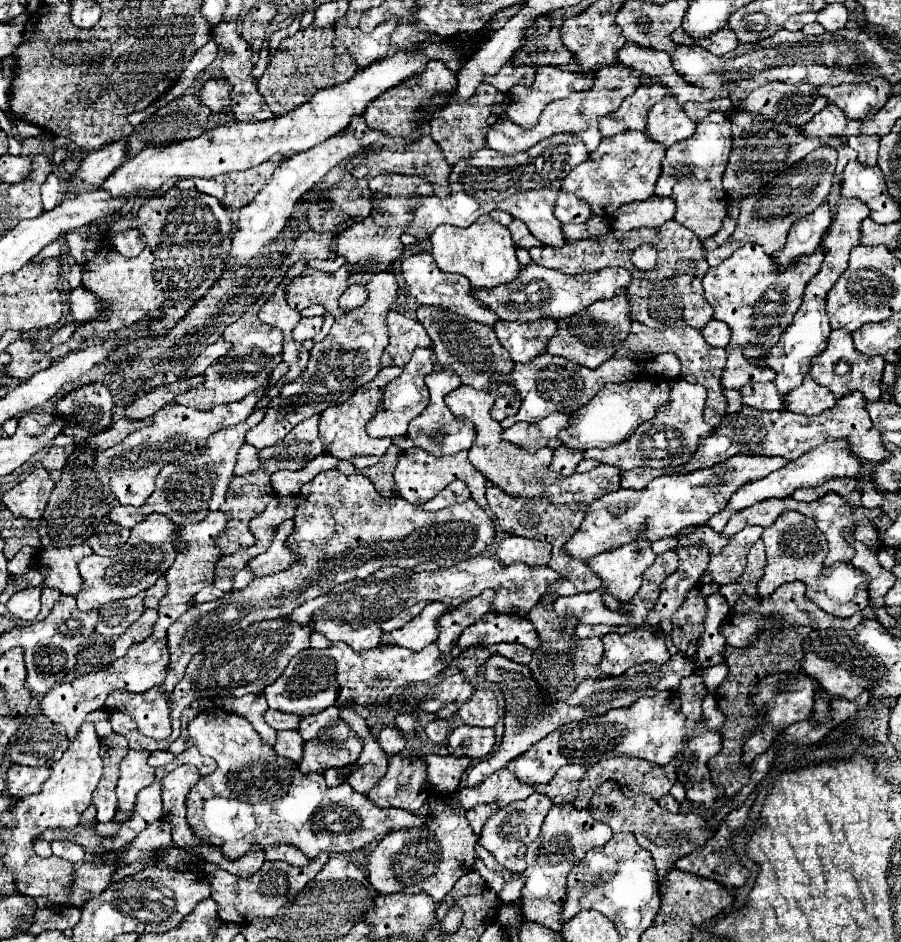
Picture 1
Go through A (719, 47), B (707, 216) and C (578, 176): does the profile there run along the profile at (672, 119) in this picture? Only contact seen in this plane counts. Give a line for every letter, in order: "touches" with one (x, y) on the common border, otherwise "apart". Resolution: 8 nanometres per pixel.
A: apart
B: touches (683, 139)
C: touches (655, 141)

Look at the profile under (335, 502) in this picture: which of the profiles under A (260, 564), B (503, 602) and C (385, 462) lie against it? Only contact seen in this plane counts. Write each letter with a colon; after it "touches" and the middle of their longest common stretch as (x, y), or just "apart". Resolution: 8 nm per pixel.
A: touches (290, 549)
B: touches (349, 581)
C: touches (371, 482)

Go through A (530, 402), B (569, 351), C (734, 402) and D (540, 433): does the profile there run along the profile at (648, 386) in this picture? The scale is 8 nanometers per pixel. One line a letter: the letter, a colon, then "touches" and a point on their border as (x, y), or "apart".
A: touches (600, 389)
B: apart
C: apart
D: touches (563, 429)

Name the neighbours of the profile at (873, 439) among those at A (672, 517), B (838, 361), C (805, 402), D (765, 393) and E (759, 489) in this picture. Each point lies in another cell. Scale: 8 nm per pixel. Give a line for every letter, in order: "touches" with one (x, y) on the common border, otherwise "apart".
A: touches (761, 455)
B: touches (851, 391)
C: touches (811, 415)
D: touches (763, 409)
E: touches (827, 441)

